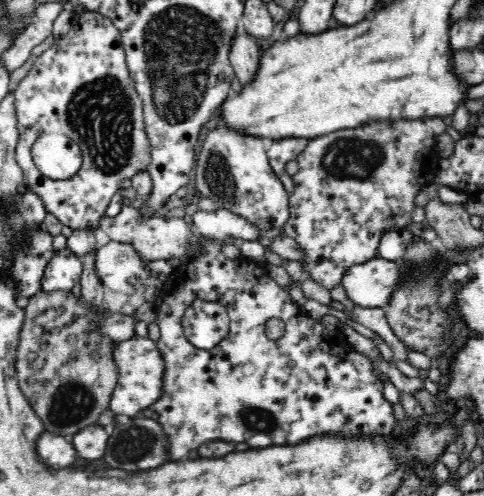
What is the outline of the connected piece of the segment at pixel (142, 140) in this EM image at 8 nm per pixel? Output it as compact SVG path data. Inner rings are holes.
M86 11L73 14L71 29L51 47L35 58L28 74L12 92L16 99L15 113L19 141L15 157L24 174L24 180L34 193L40 195L47 213L51 213L63 226L74 230L100 228L101 219L114 196L128 180L150 164L150 141L146 136L142 99L129 73L121 32L103 14ZM48 132L61 132L82 151L82 166L71 178L52 180L40 173L32 156L36 139Z

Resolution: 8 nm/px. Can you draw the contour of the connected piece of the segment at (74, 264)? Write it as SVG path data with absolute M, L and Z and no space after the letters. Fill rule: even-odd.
M60 250L48 261L40 280L40 290L51 293L70 291L79 282L83 264L68 250Z

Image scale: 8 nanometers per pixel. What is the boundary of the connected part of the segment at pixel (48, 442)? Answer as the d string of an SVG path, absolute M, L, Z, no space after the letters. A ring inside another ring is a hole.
M44 431L37 440L37 454L41 461L54 468L68 468L76 462L76 450L67 438Z

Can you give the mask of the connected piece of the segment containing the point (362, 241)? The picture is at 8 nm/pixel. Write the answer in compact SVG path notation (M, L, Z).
M424 118L424 120L416 120L416 122L370 122L362 128L355 128L354 130L344 129L332 131L330 134L309 139L304 150L296 156L299 164L299 169L296 174L292 176L292 183L294 184L294 191L289 196L290 215L287 224L282 229L282 236L290 238L296 242L299 250L303 253L303 258L300 260L302 265L302 272L304 278L312 279L324 289L331 291L338 288L344 278L345 272L354 265L362 264L372 260L372 258L380 257L378 248L380 248L380 240L384 238L387 232L393 230L404 229L413 224L412 216L415 212L415 198L421 190L432 183L433 175L426 172L425 167L428 164L436 164L438 158L438 136L445 132L446 125L442 118Z

